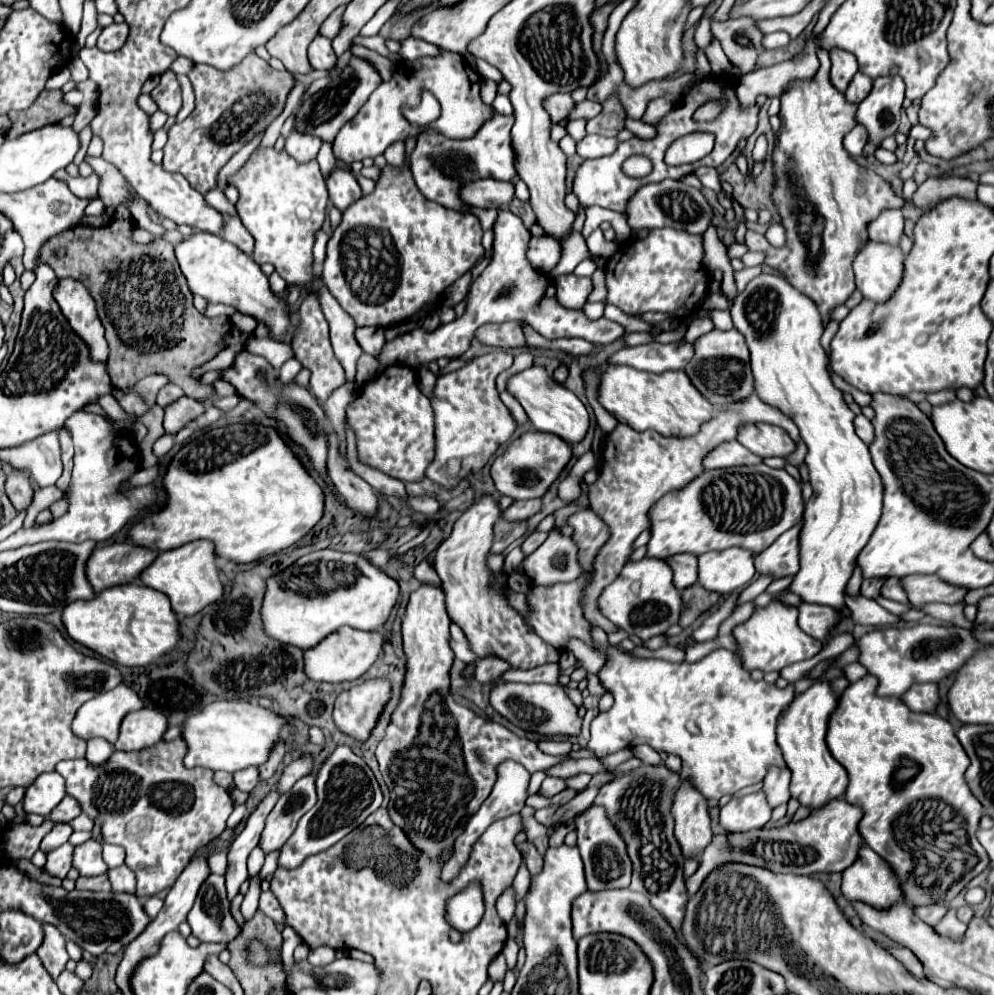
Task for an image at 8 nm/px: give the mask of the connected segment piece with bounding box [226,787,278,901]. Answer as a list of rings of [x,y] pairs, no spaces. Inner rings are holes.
[[[276,787],[270,791],[270,795],[258,805],[258,809],[250,815],[246,829],[236,837],[236,841],[230,845],[228,851],[228,871],[226,871],[226,889],[228,889],[228,899],[232,901],[238,895],[240,885],[248,879],[246,871],[246,857],[250,851],[258,845],[260,833],[264,829],[264,819],[272,811],[272,807],[278,801]]]

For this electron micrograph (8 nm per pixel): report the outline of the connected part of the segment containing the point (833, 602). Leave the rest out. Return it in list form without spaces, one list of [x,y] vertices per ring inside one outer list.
[[[762,273],[752,279],[744,291],[740,291],[730,307],[734,329],[738,329],[750,349],[750,365],[754,373],[754,391],[764,403],[778,407],[782,413],[794,419],[800,429],[800,437],[808,445],[806,465],[810,471],[810,483],[814,495],[806,503],[802,533],[800,533],[800,571],[790,583],[790,591],[796,593],[804,603],[818,603],[836,609],[844,615],[846,607],[846,585],[854,573],[860,551],[868,545],[880,515],[882,515],[882,481],[874,469],[868,453],[868,445],[854,431],[854,413],[842,399],[828,373],[828,359],[820,345],[824,323],[818,307],[810,297],[798,293],[782,275]]]

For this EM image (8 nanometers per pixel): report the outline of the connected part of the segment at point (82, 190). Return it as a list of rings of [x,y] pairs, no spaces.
[[[58,171],[54,177],[62,179],[68,183],[70,191],[80,197],[80,199],[96,199],[98,197],[98,187],[100,187],[100,177],[96,173],[92,173],[90,177],[70,177],[66,171]]]

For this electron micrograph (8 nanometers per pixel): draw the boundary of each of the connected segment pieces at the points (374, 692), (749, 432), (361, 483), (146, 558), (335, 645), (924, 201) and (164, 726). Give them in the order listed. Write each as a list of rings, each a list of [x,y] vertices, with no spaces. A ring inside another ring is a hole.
[[[384,679],[364,681],[342,691],[334,705],[334,721],[338,729],[350,737],[366,739],[390,699],[390,683]]]
[[[766,423],[746,425],[738,433],[738,441],[746,449],[750,449],[754,455],[760,455],[764,459],[766,457],[786,457],[796,451],[796,443],[786,431],[774,425],[766,425]]]
[[[334,431],[328,433],[328,441],[330,441],[328,477],[330,477],[332,485],[356,513],[374,515],[376,507],[378,507],[378,497],[376,497],[374,489],[364,479],[360,479],[358,475],[354,475],[348,469],[348,461],[344,457],[344,453],[340,451],[338,435]]]
[[[134,543],[96,547],[86,565],[88,581],[96,593],[114,585],[136,583],[154,557],[158,557],[158,551],[150,551]]]
[[[340,627],[332,635],[328,635],[324,641],[320,641],[316,647],[306,651],[306,675],[314,681],[354,681],[360,679],[382,655],[384,655],[386,637],[378,631],[358,631],[352,627]]]
[[[928,177],[914,193],[914,205],[920,209],[934,209],[950,197],[976,201],[978,183],[964,177]]]
[[[140,709],[128,713],[122,721],[116,749],[140,751],[152,747],[164,739],[166,731],[168,731],[168,717],[156,709]]]

